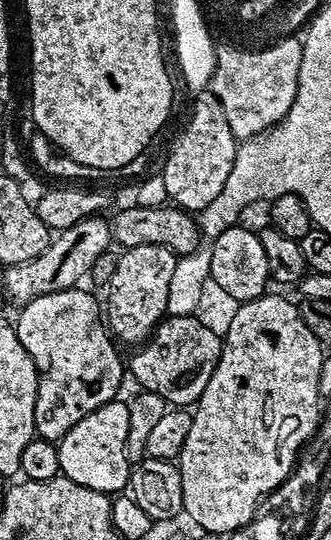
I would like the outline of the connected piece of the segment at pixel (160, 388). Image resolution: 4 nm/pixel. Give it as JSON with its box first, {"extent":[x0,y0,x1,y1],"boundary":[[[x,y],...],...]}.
{"extent":[130,314,221,408],"boundary":[[[187,314],[186,316],[168,316],[161,320],[152,337],[139,347],[140,350],[130,358],[130,378],[137,382],[137,387],[146,392],[154,392],[154,396],[162,396],[162,400],[172,408],[191,407],[206,392],[206,384],[210,376],[214,376],[214,368],[220,359],[221,335],[215,334],[199,322],[198,318]]]}

